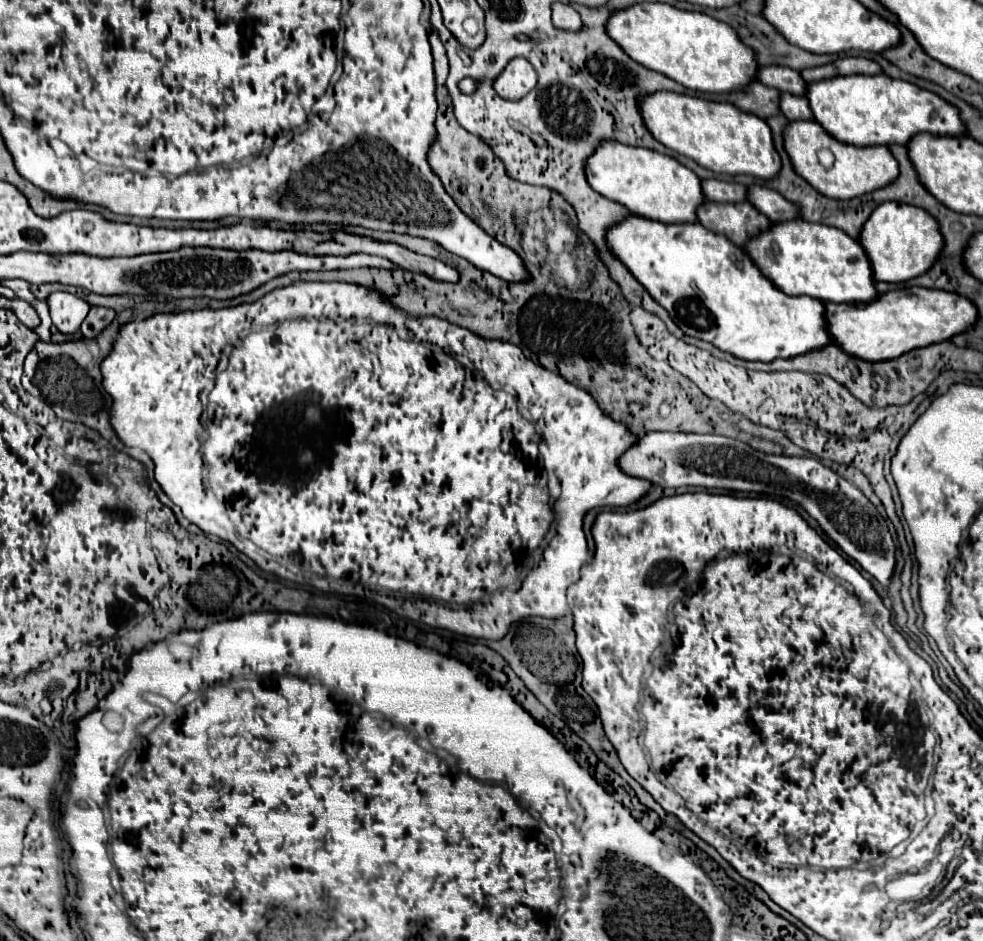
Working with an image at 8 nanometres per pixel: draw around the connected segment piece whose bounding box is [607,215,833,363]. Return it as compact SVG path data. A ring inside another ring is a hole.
M629 217L609 229L607 233L609 249L625 263L625 267L645 285L645 289L659 301L679 329L701 341L713 343L717 349L731 353L735 357L747 361L765 361L771 363L775 359L791 359L811 351L819 351L833 343L833 337L827 329L825 305L813 297L791 297L779 291L753 263L753 259L731 243L725 235L713 233L701 223L685 223L685 225L665 225L659 221L651 221L645 217Z

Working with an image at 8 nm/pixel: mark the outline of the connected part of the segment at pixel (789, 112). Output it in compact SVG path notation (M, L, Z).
M783 93L781 95L781 111L789 121L797 121L797 119L813 119L813 111L809 107L809 99L805 97L797 97L791 93Z

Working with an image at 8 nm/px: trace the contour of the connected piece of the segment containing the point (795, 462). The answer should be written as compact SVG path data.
M647 433L637 439L617 461L623 473L645 479L657 487L705 487L741 493L775 495L797 501L823 531L883 587L891 585L895 569L895 543L885 519L853 483L839 477L813 457L767 455L747 443L721 435L693 433Z

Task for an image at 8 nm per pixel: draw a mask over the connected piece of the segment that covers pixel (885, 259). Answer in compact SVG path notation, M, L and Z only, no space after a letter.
M883 203L863 225L861 243L871 259L875 279L899 283L929 271L939 259L945 239L939 231L937 219L933 219L933 215L929 215L925 209L907 203Z

